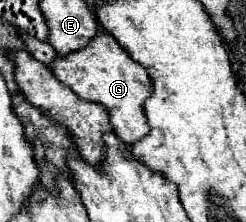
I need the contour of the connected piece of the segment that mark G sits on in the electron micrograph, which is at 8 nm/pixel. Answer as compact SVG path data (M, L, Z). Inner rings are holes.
M97 32L97 36L85 48L67 56L55 56L49 68L55 78L69 86L79 98L105 106L115 134L125 144L135 142L147 134L149 126L143 114L143 100L151 94L151 80L145 68L131 60L131 56L127 56L127 52L115 42L111 34Z

